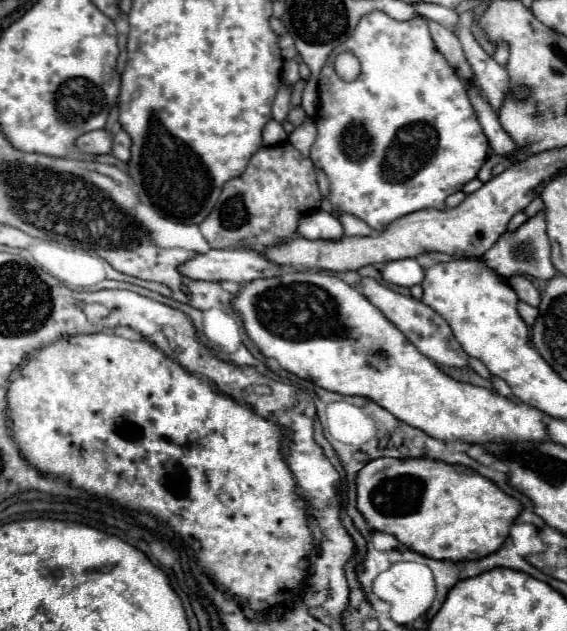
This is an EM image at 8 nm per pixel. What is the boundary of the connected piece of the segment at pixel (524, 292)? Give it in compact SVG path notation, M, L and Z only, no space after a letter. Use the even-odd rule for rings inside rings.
M513 276L513 278L509 280L509 284L511 284L511 288L515 290L515 294L519 296L519 300L523 300L523 302L527 302L527 304L531 304L531 306L539 306L541 296L539 296L537 288L535 288L527 278L523 278L523 276Z

